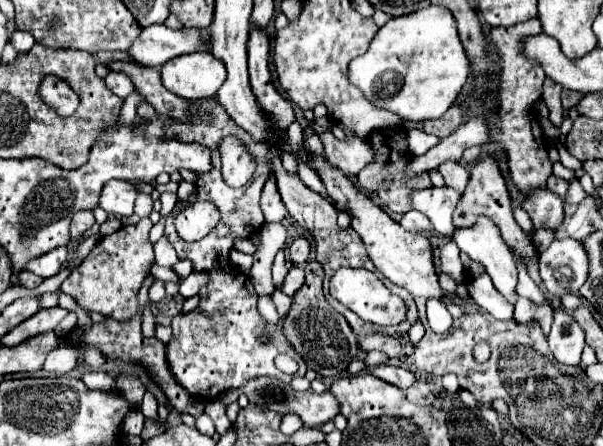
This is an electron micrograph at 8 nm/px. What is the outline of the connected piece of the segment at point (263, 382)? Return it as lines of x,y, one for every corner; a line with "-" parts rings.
259,376
259,378
249,380
247,386
243,386
241,392
247,394
251,404
263,406
265,410
273,410
273,412
279,412
279,414
297,414
303,420
303,424
311,426
311,428
319,428
319,426
323,426
325,422
333,420
339,414
339,406
335,402
333,394
329,394
329,392
317,394
313,390
295,392
289,384
285,384
285,382
277,380
277,378
269,378
269,376

